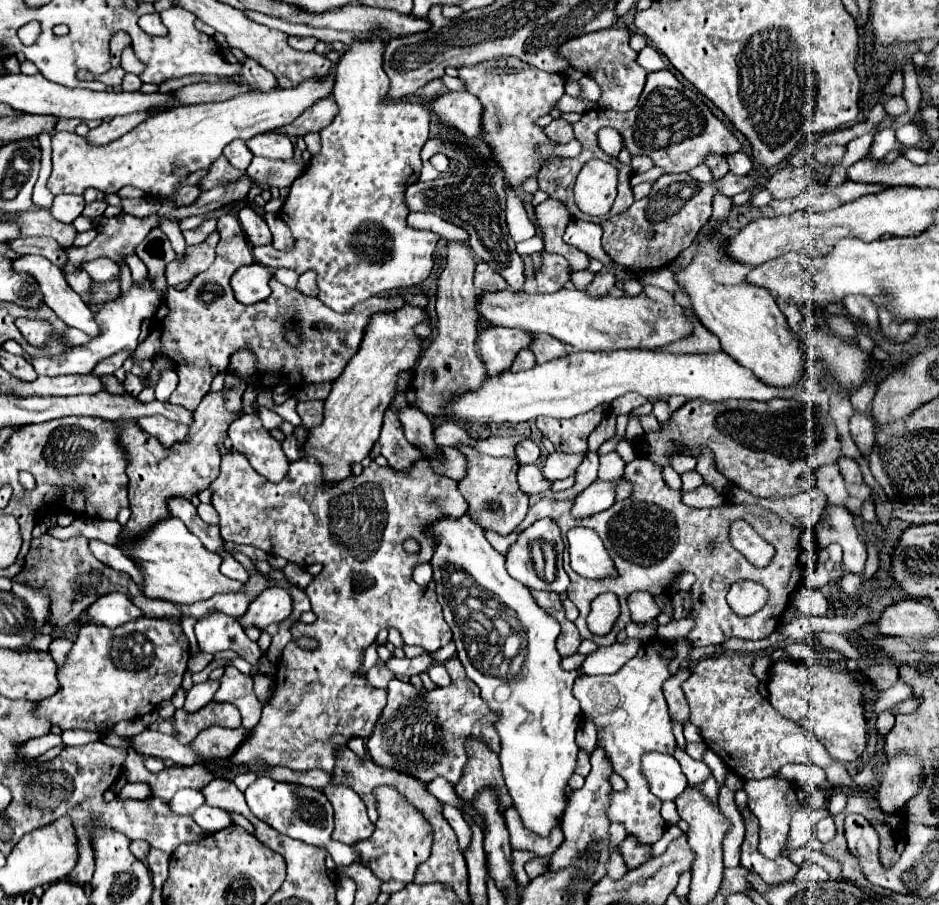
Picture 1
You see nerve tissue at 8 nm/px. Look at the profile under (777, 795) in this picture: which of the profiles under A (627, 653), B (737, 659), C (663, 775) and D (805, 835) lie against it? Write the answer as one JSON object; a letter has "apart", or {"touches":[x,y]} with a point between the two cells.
{"A":"apart","B":{"touches":[761,778]},"C":"apart","D":{"touches":[787,835]}}

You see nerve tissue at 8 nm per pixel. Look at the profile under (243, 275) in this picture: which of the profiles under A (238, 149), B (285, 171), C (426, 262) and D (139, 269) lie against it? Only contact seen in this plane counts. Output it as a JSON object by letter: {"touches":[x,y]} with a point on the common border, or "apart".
{"A":"apart","B":"apart","C":{"touches":[265,265]},"D":"apart"}

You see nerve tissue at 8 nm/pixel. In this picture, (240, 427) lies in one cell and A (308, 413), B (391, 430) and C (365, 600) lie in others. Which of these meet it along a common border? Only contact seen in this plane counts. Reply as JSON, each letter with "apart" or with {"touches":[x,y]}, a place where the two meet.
{"A":"apart","B":"apart","C":{"touches":[259,472]}}

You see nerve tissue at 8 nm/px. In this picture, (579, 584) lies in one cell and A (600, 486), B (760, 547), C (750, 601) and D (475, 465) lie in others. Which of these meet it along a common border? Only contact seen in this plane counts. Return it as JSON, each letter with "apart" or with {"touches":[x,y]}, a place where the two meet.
{"A":{"touches":[589,515]},"B":{"touches":[759,536]},"C":{"touches":[754,612]},"D":{"touches":[524,516]}}

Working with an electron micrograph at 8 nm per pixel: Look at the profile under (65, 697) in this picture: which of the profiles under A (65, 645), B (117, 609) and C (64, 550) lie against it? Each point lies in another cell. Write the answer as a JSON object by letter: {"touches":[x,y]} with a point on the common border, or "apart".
{"A":{"touches":[66,656]},"B":{"touches":[118,626]},"C":{"touches":[162,618]}}

